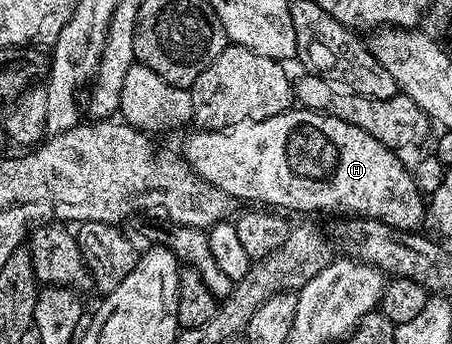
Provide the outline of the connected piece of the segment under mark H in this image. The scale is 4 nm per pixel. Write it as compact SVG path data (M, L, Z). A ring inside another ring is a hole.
M292 109L261 121L229 125L220 131L192 132L181 152L182 158L196 175L230 195L232 200L248 199L248 204L266 205L284 212L343 210L355 217L380 220L398 231L418 230L423 219L426 220L425 197L416 185L414 174L403 167L400 156L363 129L322 111Z

